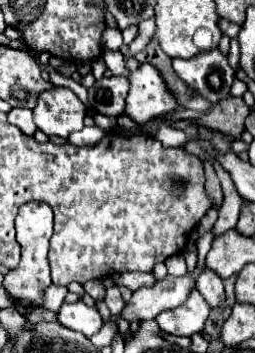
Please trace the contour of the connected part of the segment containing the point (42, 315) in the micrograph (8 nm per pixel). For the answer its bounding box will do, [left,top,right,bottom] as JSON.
[27,306,57,322]

